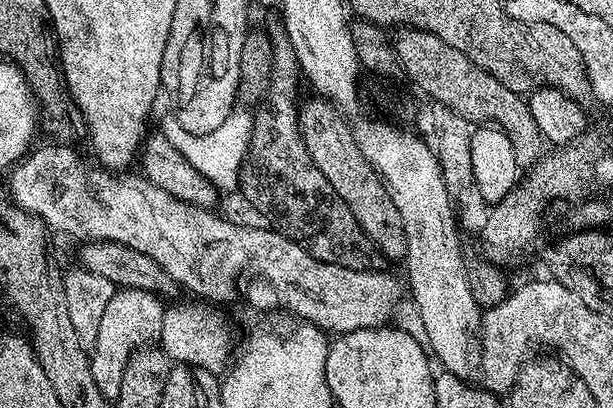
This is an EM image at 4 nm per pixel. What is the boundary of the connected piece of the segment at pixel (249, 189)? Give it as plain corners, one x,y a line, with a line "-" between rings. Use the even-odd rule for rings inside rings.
274,21
268,25
265,24
264,30
272,41
272,77
270,79
276,79
276,81
270,81
270,90
266,92
265,102
253,112
254,128
250,134
250,148
245,161
242,162
240,192
242,191
243,197
267,219
263,220
273,230
296,241
296,245
308,249
312,257
320,261
328,261
332,265
344,265
348,269
357,271
383,270
384,260
376,249
376,245
364,233
364,229
360,229
352,209
348,209
348,205
344,205
344,201
334,192
332,185
328,185
324,173
316,169
316,165
308,157
304,141
298,134
296,104
299,102
300,72
296,53
292,49
292,41
288,37
286,28
281,22

